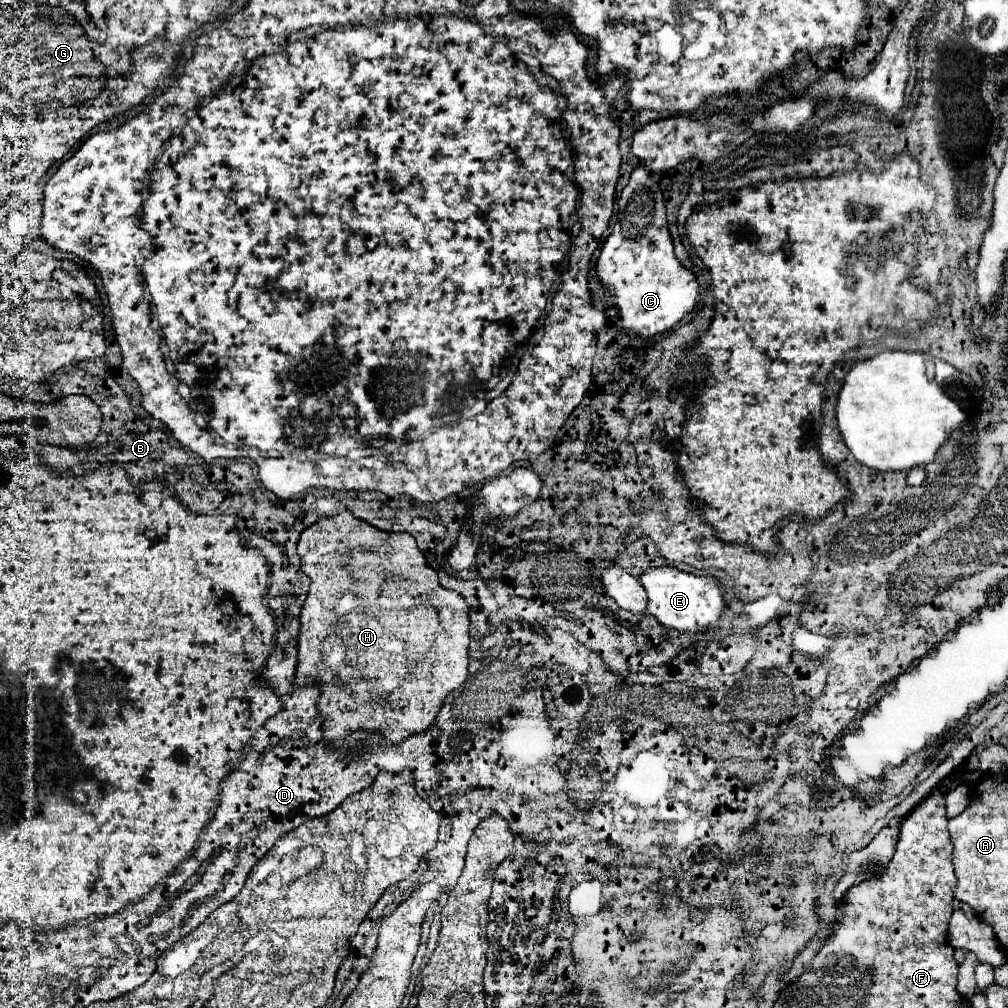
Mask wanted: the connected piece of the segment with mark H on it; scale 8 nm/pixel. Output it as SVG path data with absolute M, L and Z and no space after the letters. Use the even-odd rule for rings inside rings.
M343 511L343 513L335 515L335 517L323 517L315 525L307 527L301 533L301 539L297 543L297 551L299 551L299 557L301 557L301 569L311 579L311 589L309 589L309 597L307 597L307 601L303 605L303 613L301 613L299 665L297 665L295 683L299 687L307 685L309 681L321 683L321 697L319 697L317 711L321 713L321 717L325 717L325 723L323 723L325 737L329 741L333 741L333 745L339 747L341 741L353 731L367 731L367 733L375 733L377 731L377 733L381 733L385 737L385 741L397 745L397 741L401 743L409 735L417 735L417 733L427 731L429 725L435 723L435 717L437 717L437 713L441 709L441 703L447 697L447 693L457 689L467 679L467 663L469 663L467 661L467 649L469 649L469 617L467 617L467 609L469 607L467 607L463 595L457 593L457 591L449 591L449 589L439 585L437 571L427 565L423 553L417 549L415 539L409 533L385 533L385 531L379 531L379 529L371 527L369 523L353 517L349 511ZM325 637L333 637L331 643L337 649L341 649L345 653L345 657L349 657L349 663L345 661L345 657L339 651L333 651L327 645L321 645L321 641L325 641ZM321 647L327 649L329 653L337 655L341 659L341 663L331 665L327 659L323 659L321 657Z

